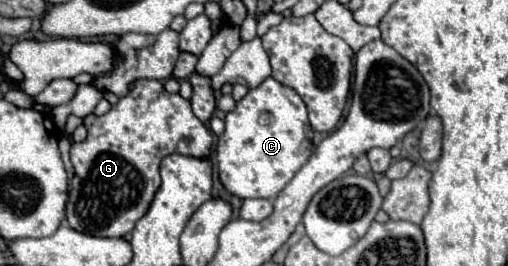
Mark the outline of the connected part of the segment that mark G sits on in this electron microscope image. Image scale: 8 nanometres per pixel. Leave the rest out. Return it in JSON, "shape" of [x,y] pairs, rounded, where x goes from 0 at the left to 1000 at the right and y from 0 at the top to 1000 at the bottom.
{"shape":[[[272,301],[264,338],[236,368],[205,436],[173,429],[165,444],[173,519],[161,541],[142,541],[138,594],[146,617],[146,669],[138,684],[138,744],[130,767],[130,827],[138,857],[177,880],[177,887],[213,887],[232,895],[264,865],[268,835],[287,805],[295,759],[315,707],[311,624],[315,602],[331,579],[366,579],[366,586],[409,586],[417,549],[417,504],[380,429],[374,376],[362,376],[354,353],[335,353],[323,338],[311,301]]]}

